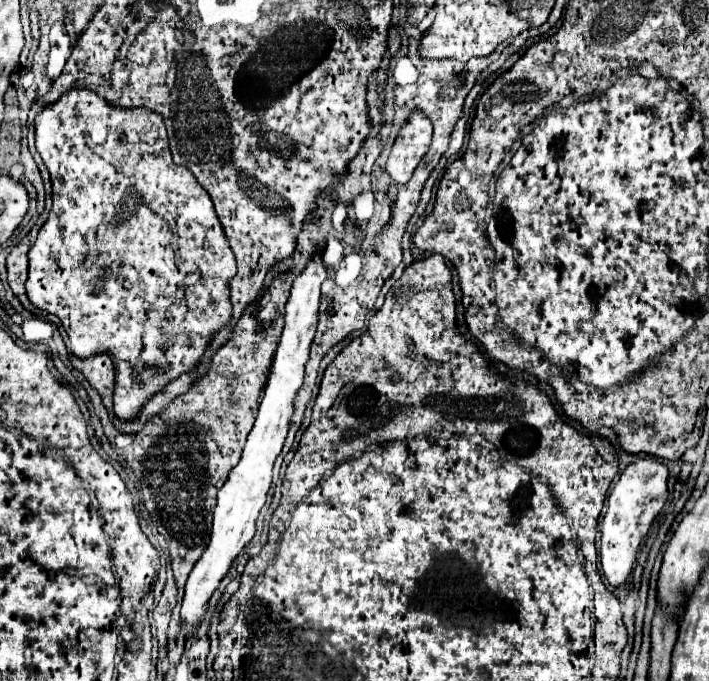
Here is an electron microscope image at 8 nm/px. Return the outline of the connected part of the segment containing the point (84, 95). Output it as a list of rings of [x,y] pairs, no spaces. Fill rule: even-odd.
[[[70,88],[66,90],[54,104],[46,104],[44,110],[36,116],[36,150],[42,156],[54,190],[54,204],[48,220],[38,232],[34,246],[28,252],[30,268],[26,280],[26,294],[34,308],[50,312],[62,320],[62,326],[70,338],[70,348],[76,358],[92,358],[96,354],[108,354],[116,364],[126,362],[134,380],[138,380],[138,388],[130,388],[128,392],[114,392],[114,414],[120,420],[136,420],[140,410],[154,398],[158,392],[168,386],[168,382],[180,378],[186,372],[194,372],[206,348],[210,346],[214,334],[232,322],[232,300],[230,300],[230,280],[236,272],[236,260],[230,250],[227,238],[224,238],[220,220],[214,212],[212,200],[208,192],[194,180],[194,176],[172,162],[170,144],[166,136],[166,126],[158,112],[150,112],[148,108],[122,108],[114,104],[106,104],[96,92],[88,88]]]

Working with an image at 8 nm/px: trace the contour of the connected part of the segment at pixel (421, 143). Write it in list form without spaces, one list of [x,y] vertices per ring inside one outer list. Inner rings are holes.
[[[414,112],[406,126],[398,132],[398,138],[392,146],[392,154],[386,162],[386,172],[392,176],[394,182],[406,184],[418,166],[420,158],[428,152],[432,138],[432,122],[420,114]]]

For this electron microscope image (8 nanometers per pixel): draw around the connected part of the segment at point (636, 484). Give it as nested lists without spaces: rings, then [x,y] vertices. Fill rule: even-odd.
[[[652,456],[640,458],[632,464],[628,464],[626,470],[622,472],[620,480],[610,490],[608,510],[602,520],[604,528],[600,528],[600,534],[602,534],[600,562],[602,562],[602,570],[606,574],[606,580],[614,588],[618,588],[620,584],[624,584],[630,578],[634,564],[636,564],[636,554],[638,554],[640,542],[648,534],[654,518],[660,514],[666,500],[668,500],[668,468]]]

